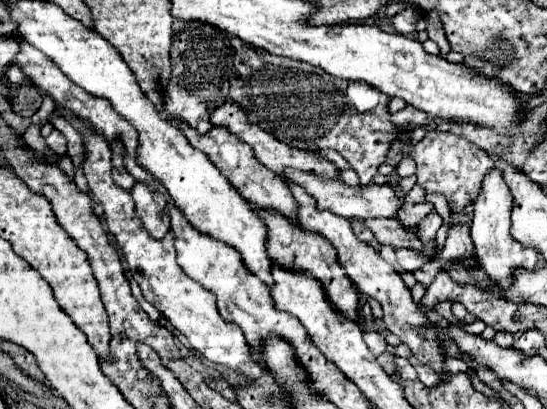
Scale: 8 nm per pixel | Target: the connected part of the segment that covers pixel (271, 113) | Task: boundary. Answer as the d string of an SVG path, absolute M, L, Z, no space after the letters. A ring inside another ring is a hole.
M238 37L230 39L230 47L234 51L230 97L242 105L252 123L302 151L334 149L358 173L362 185L372 183L392 141L402 133L390 121L390 97L366 83L334 79L318 67L254 49Z

